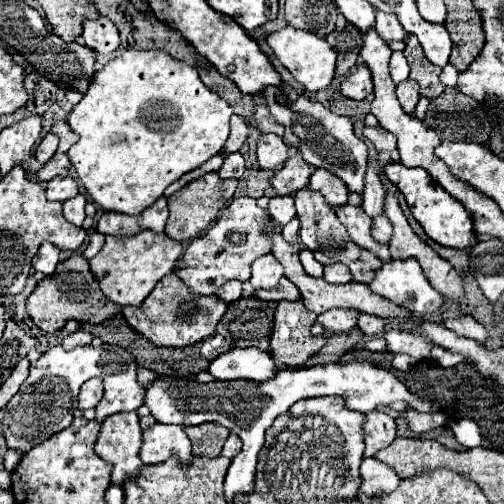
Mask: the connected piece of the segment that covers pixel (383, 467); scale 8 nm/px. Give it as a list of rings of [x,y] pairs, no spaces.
[[[374,456],[364,458],[360,466],[360,476],[362,476],[362,486],[360,492],[366,496],[374,496],[376,492],[390,492],[400,484],[400,476],[390,470],[388,464],[384,462],[372,462],[376,460]]]

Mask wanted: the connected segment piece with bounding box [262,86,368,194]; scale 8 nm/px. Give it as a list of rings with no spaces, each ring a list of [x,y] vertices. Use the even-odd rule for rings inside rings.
[[[276,86],[264,88],[262,96],[264,96],[266,106],[268,106],[270,114],[274,116],[274,120],[280,122],[286,130],[284,132],[286,146],[302,152],[304,162],[308,162],[316,168],[326,168],[332,174],[336,174],[338,178],[342,178],[346,182],[348,190],[362,194],[364,174],[366,174],[366,166],[368,166],[368,148],[360,138],[356,138],[350,118],[334,114],[320,102],[308,100],[304,94],[298,94],[292,90],[280,90]],[[284,94],[286,94],[288,102],[280,104],[278,98],[282,98]],[[292,98],[296,98],[296,100],[292,100]]]

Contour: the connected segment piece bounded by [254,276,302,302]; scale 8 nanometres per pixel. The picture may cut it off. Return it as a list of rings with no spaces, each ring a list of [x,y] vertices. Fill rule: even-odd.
[[[286,276],[280,278],[280,284],[276,288],[272,288],[272,290],[256,290],[254,296],[262,298],[262,300],[276,300],[276,302],[280,302],[280,300],[292,300],[292,302],[296,302],[296,300],[302,298],[300,290]]]

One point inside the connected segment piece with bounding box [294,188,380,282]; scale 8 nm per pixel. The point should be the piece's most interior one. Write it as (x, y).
(320, 230)

